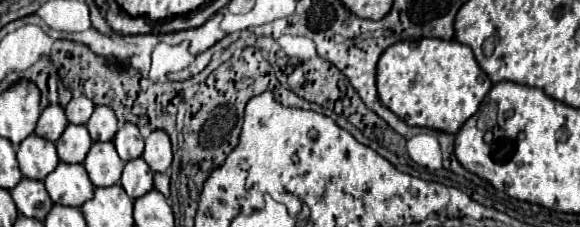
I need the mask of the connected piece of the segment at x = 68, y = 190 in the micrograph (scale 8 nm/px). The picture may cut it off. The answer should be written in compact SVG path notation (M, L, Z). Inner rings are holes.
M60 162L46 178L44 186L56 204L68 204L80 208L86 200L92 198L94 186L82 164Z

